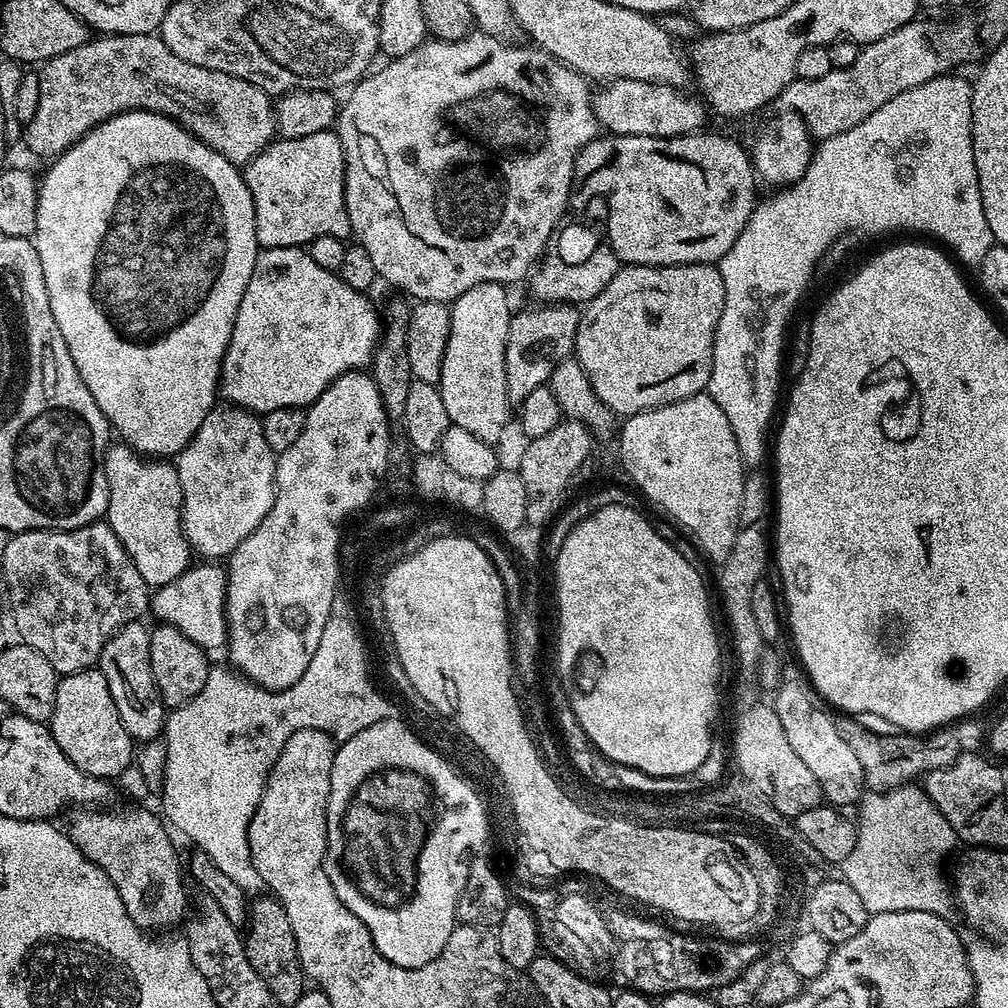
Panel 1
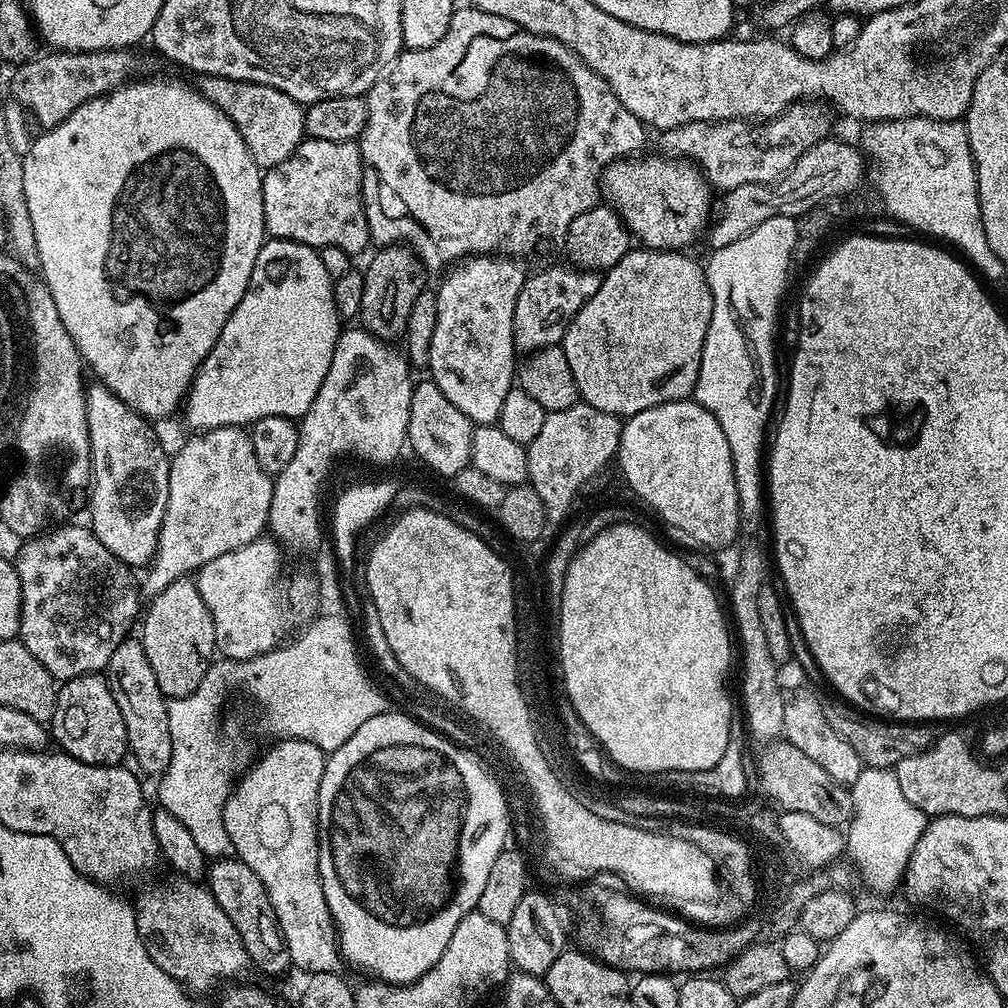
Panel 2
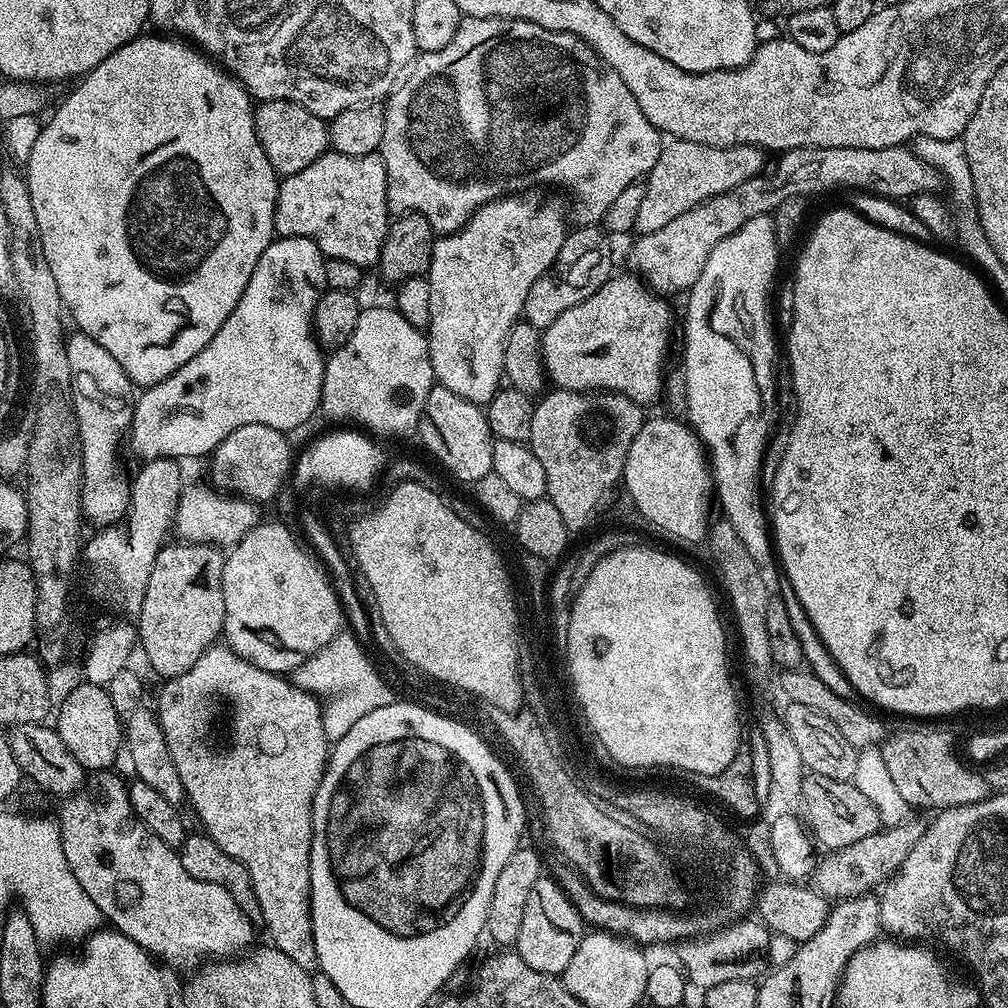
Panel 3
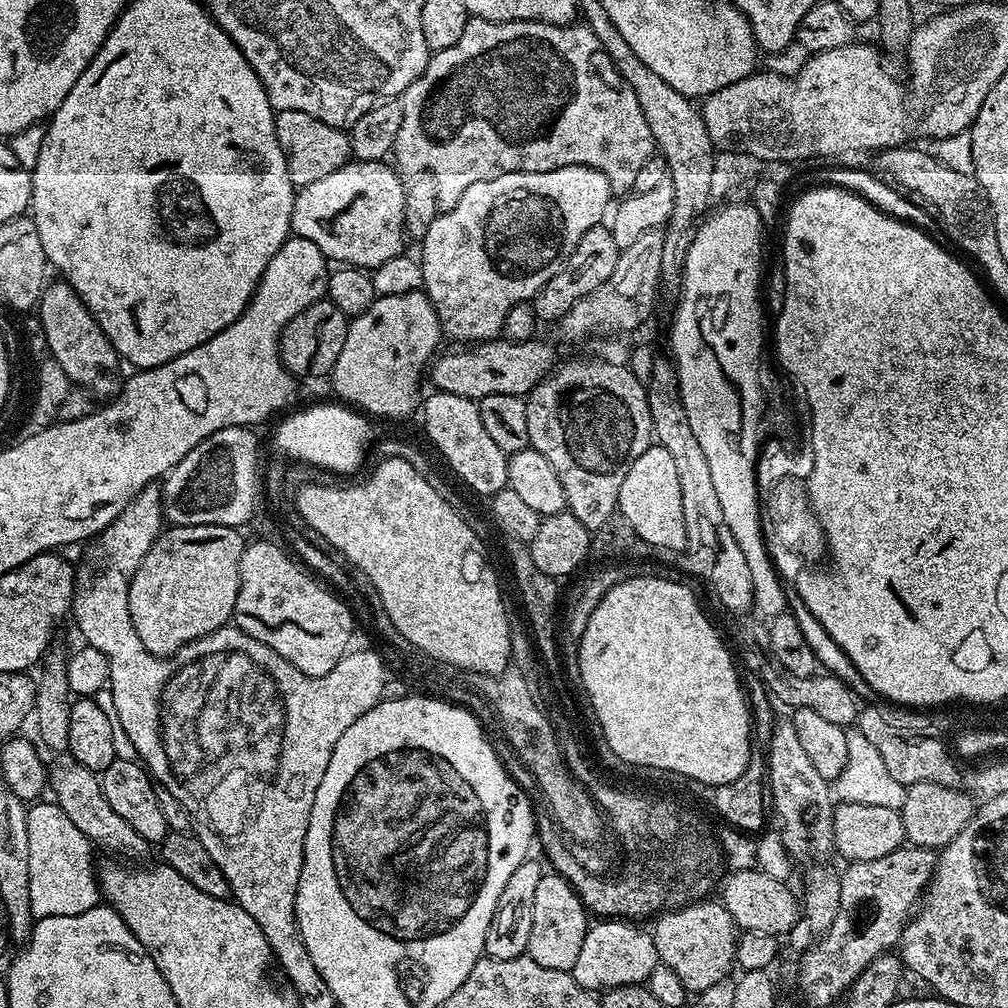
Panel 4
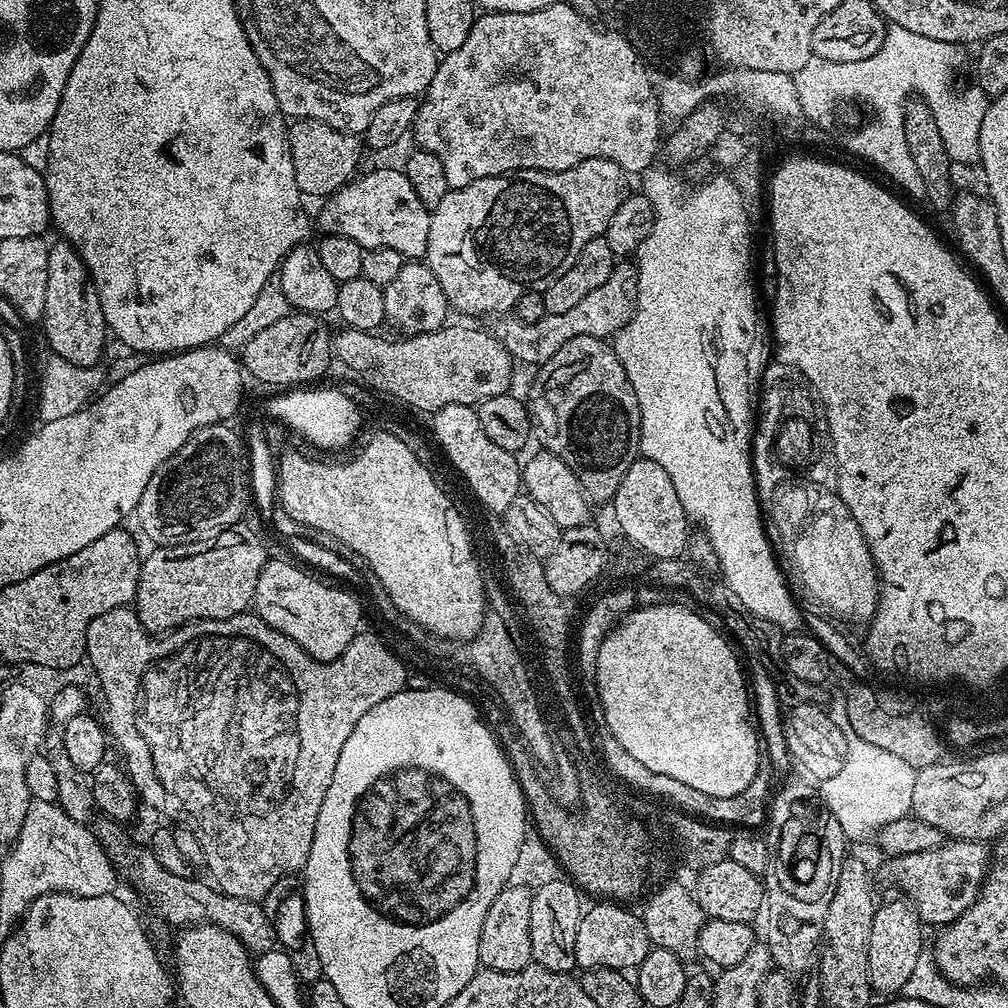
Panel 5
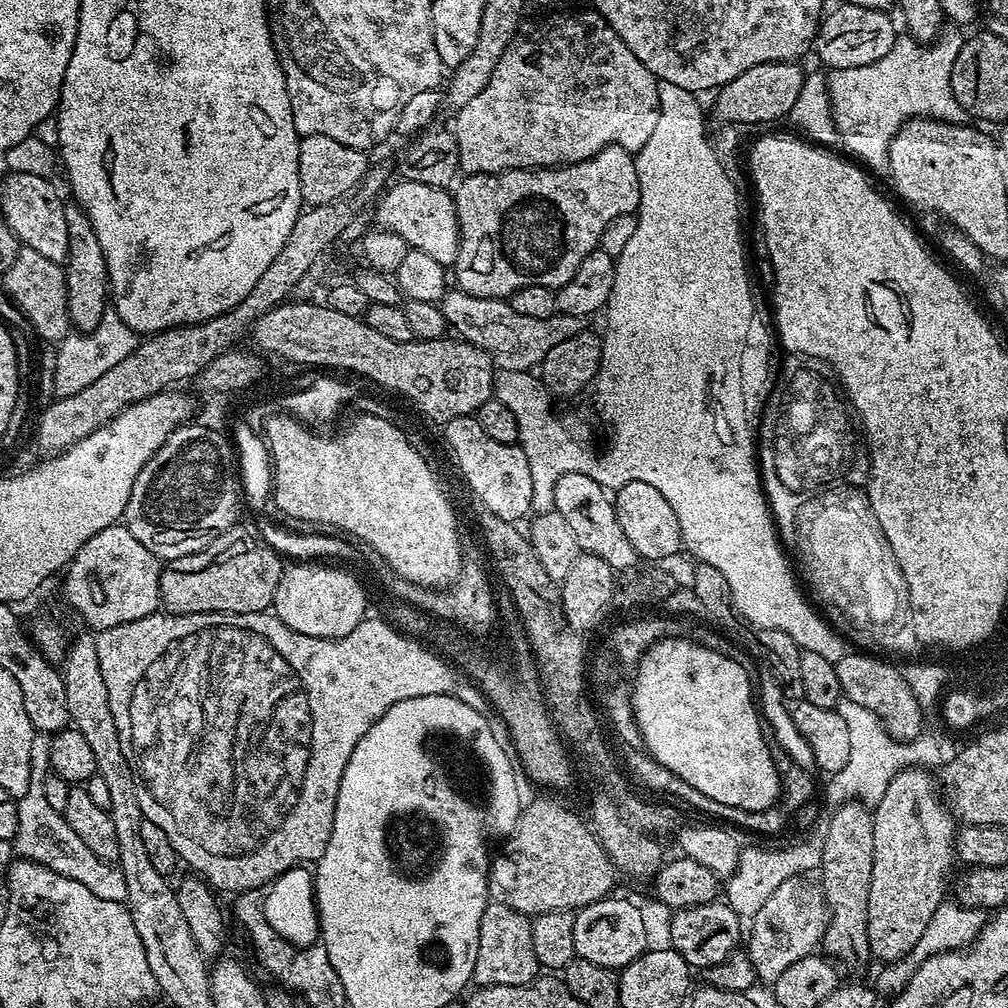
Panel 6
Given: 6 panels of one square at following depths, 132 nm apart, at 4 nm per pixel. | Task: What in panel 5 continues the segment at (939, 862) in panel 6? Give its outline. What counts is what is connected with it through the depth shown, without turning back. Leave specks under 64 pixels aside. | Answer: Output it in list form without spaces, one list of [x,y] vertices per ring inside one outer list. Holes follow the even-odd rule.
[[[907,899],[888,900],[881,903],[874,914],[874,926],[870,926],[868,957],[870,958],[870,982],[873,993],[885,992],[892,998],[900,994],[904,984],[913,973],[919,956],[926,952],[924,936],[920,933],[922,921]]]

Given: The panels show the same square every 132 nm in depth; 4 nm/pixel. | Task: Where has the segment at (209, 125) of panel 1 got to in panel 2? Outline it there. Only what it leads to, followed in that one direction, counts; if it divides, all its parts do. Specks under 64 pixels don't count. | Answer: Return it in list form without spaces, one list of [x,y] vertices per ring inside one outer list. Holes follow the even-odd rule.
[[[59,50],[49,51],[49,56],[43,54],[35,58],[23,61],[20,68],[12,76],[11,99],[17,100],[25,110],[36,115],[36,120],[45,129],[53,128],[55,124],[61,124],[78,106],[90,102],[96,96],[107,96],[109,92],[115,92],[133,75],[136,68],[135,51],[113,50],[110,52],[61,52]],[[200,76],[198,91],[242,134],[242,142],[246,142],[246,150],[254,158],[261,170],[267,170],[286,162],[296,153],[296,148],[306,139],[304,131],[305,105],[298,103],[290,94],[282,94],[282,90],[274,90],[274,86],[266,86],[258,82],[231,80],[221,76]]]

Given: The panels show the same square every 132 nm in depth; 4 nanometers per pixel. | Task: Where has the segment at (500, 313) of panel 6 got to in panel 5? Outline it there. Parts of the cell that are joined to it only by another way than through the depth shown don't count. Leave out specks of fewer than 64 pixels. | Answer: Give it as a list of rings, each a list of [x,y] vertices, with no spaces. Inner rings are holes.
[[[632,262],[617,263],[616,269],[596,287],[591,294],[586,294],[582,302],[577,302],[570,310],[563,314],[545,314],[538,322],[522,322],[515,318],[508,318],[498,329],[498,335],[503,340],[506,350],[511,354],[513,361],[539,366],[546,363],[570,338],[579,336],[599,336],[601,338],[615,337],[628,325],[636,309],[638,298],[638,278],[636,266]]]

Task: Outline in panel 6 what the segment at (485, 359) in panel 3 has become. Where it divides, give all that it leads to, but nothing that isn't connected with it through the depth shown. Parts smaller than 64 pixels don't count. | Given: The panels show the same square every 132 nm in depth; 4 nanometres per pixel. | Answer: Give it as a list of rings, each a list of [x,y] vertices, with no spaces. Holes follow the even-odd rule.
[[[615,146],[603,148],[597,156],[591,156],[588,160],[583,160],[577,164],[565,164],[559,168],[515,168],[509,172],[468,174],[463,179],[454,188],[456,217],[460,227],[460,245],[458,246],[458,254],[454,265],[454,271],[456,271],[456,276],[454,272],[454,284],[459,291],[474,294],[478,298],[490,298],[491,300],[511,298],[518,290],[522,290],[522,286],[546,286],[555,290],[566,282],[570,282],[570,278],[574,278],[574,270],[578,270],[578,266],[582,266],[582,258],[586,258],[586,254],[597,251],[602,238],[602,230],[606,230],[606,225],[609,222],[614,222],[614,218],[622,218],[622,214],[635,213],[640,206],[638,170],[636,169],[633,153]]]

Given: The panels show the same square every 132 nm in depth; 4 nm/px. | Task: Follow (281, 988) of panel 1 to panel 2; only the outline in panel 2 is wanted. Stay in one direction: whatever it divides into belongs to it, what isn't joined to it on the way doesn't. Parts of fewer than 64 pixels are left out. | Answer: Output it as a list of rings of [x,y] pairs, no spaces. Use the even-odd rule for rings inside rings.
[[[235,855],[213,859],[206,868],[206,887],[218,906],[226,910],[226,918],[234,922],[234,930],[238,930],[238,938],[242,938],[242,946],[246,946],[246,954],[255,967],[257,964],[262,971],[272,976],[280,976],[287,968],[293,967],[278,914],[274,914],[274,906],[270,902],[270,894],[266,894],[262,878],[258,878],[258,874],[254,874],[246,862]]]

